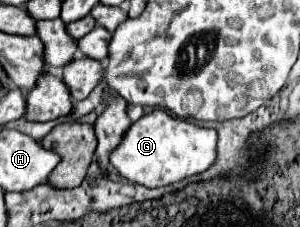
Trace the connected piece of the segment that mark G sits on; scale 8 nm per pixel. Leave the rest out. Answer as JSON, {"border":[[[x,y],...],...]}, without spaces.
{"border":[[[153,110],[129,126],[129,130],[123,134],[123,140],[119,142],[119,148],[111,152],[109,166],[113,166],[119,176],[131,184],[141,184],[147,188],[167,186],[183,180],[185,176],[207,170],[215,160],[215,144],[215,130],[201,128],[189,120],[171,116],[165,110]]]}

